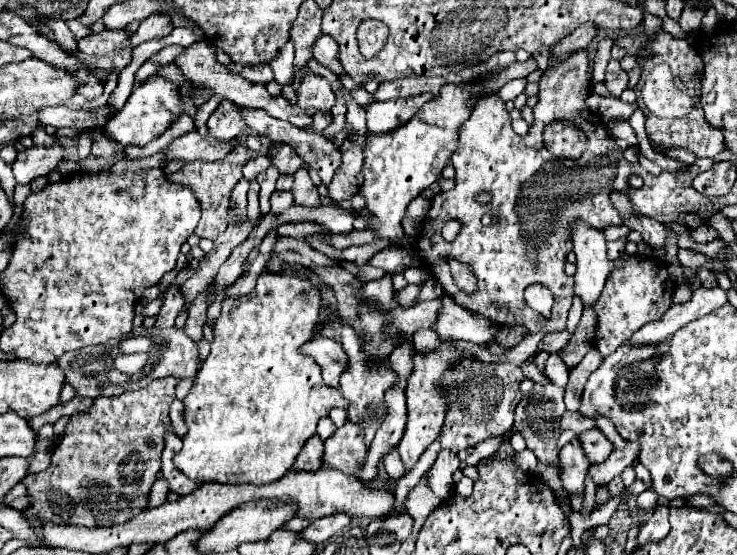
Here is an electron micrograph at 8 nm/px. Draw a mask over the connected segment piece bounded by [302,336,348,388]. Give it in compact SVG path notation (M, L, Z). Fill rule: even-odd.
M314 336L314 340L302 346L302 354L312 356L320 364L322 378L328 386L338 388L338 378L348 366L348 356L342 344L338 344L336 340L324 338L324 336Z

